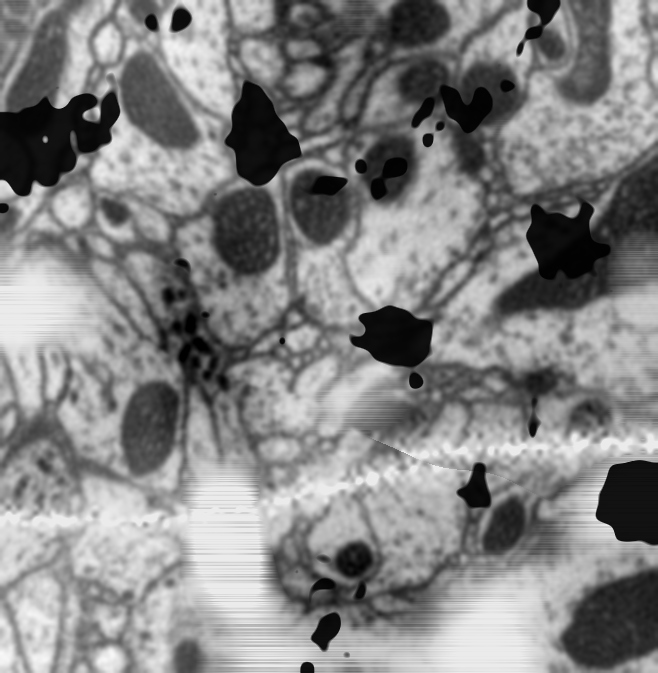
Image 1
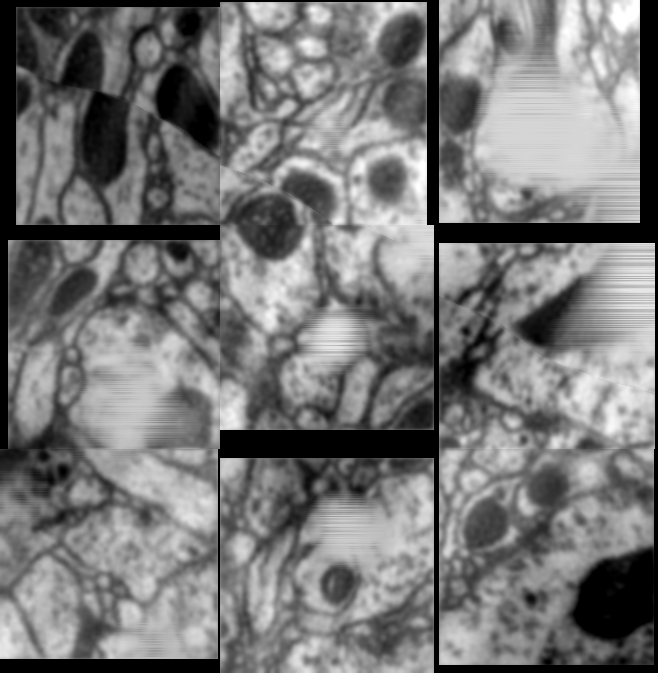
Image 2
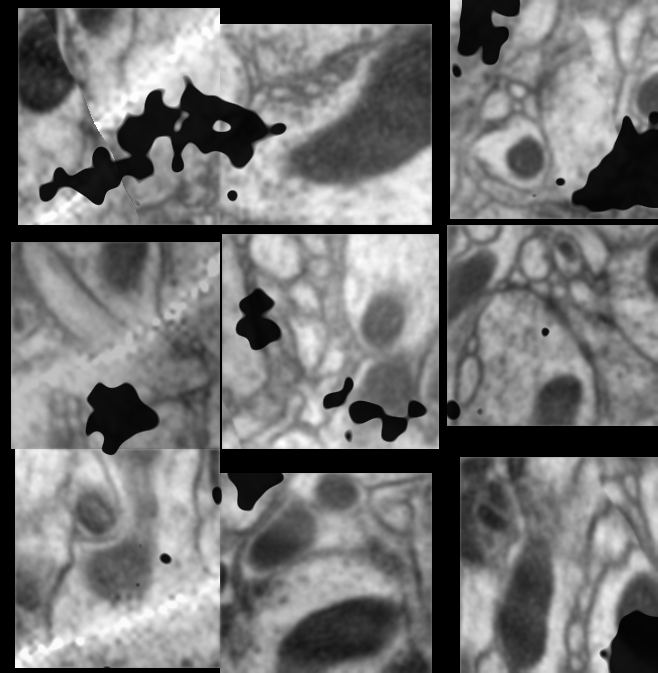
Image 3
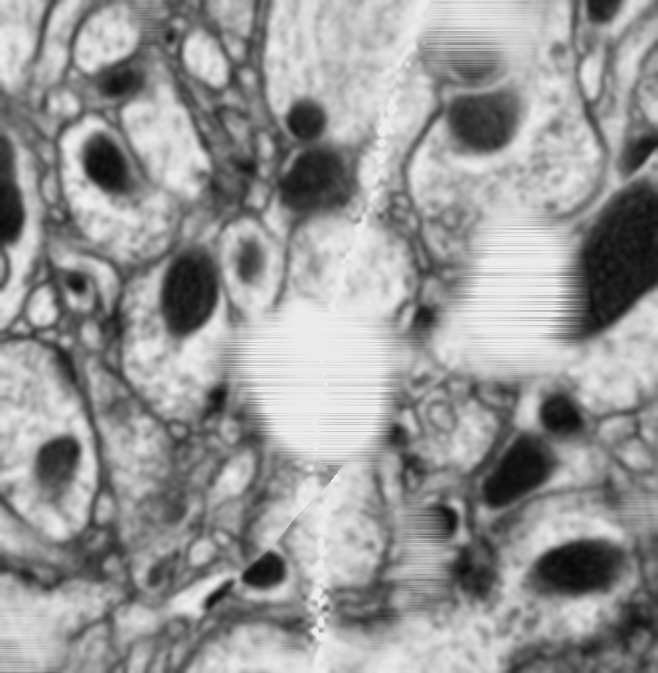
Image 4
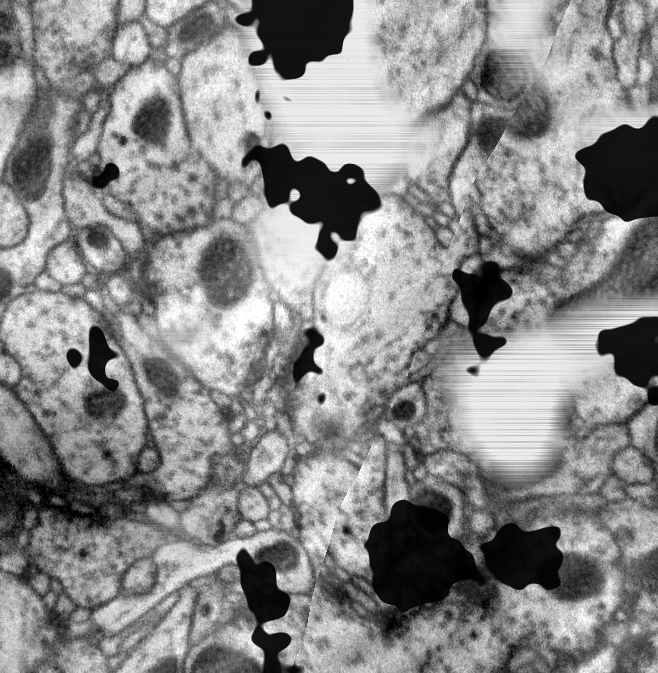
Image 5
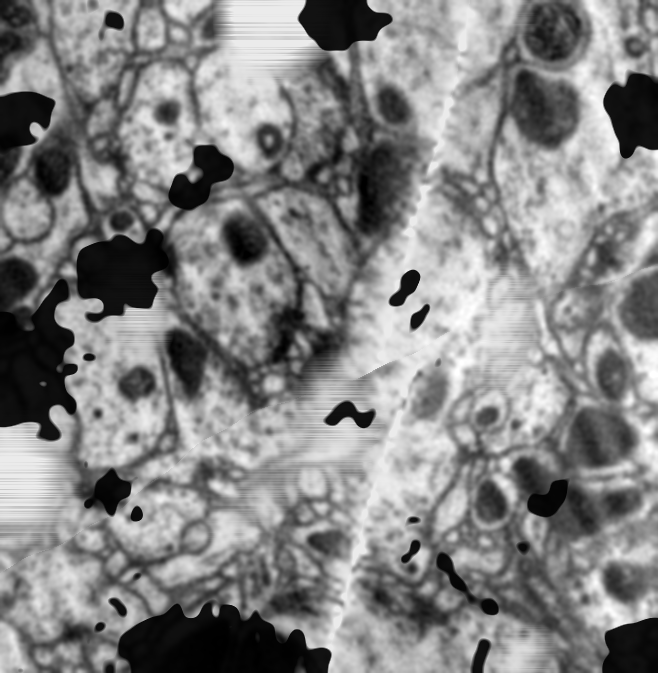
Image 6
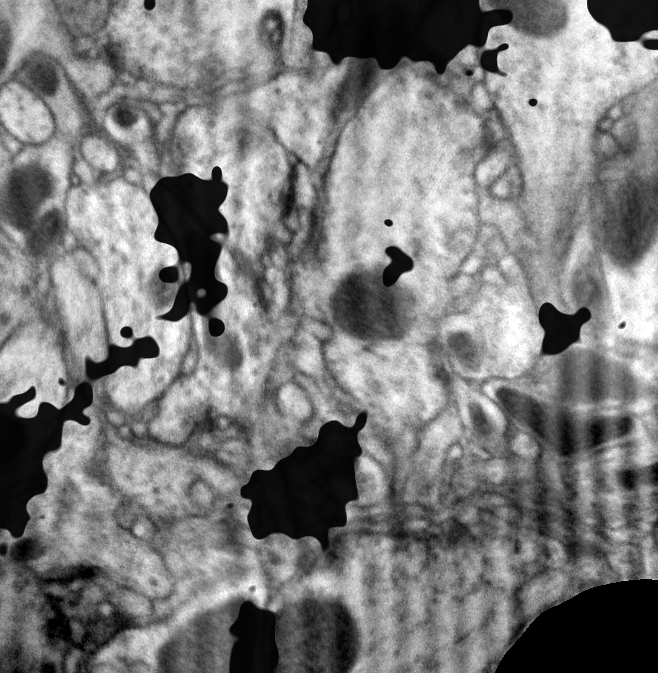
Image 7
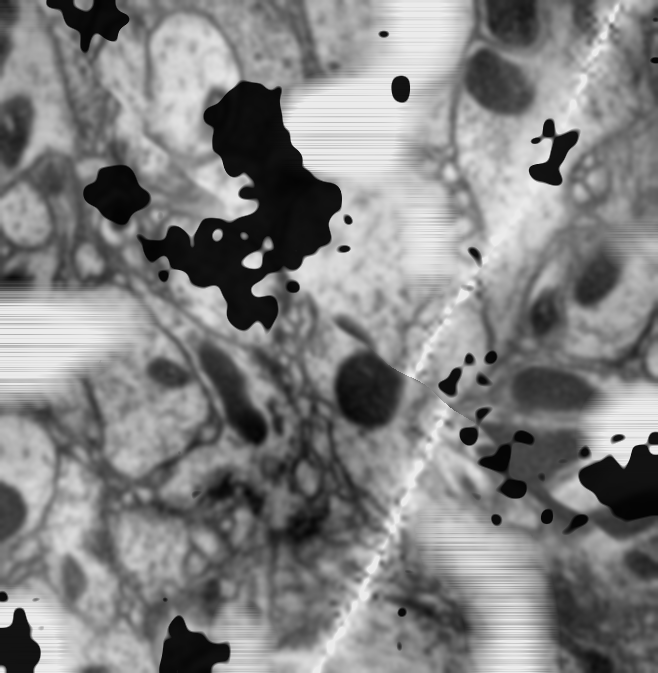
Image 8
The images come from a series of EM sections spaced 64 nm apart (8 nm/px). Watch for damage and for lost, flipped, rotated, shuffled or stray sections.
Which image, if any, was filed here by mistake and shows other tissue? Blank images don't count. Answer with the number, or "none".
none

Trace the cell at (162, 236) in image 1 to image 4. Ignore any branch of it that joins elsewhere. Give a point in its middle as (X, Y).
(64, 257)

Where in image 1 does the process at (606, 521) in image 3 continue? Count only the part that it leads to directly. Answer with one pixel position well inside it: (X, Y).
(107, 45)

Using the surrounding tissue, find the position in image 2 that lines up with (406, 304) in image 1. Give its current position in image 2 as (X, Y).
(452, 340)

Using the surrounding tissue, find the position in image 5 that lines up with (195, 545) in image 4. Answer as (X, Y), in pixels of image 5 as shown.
(245, 501)

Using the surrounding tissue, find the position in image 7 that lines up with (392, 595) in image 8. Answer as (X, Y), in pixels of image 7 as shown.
(388, 530)

